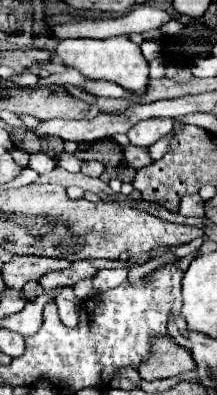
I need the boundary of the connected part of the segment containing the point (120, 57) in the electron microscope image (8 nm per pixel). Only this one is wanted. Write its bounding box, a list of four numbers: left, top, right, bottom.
[56,36,148,94]

